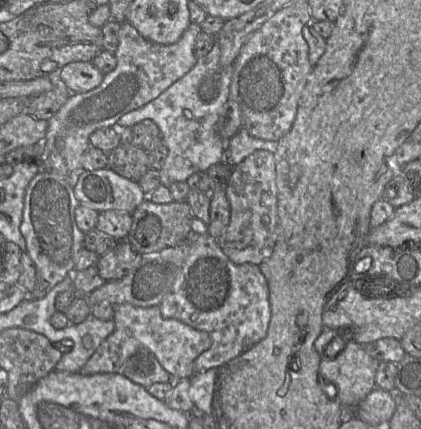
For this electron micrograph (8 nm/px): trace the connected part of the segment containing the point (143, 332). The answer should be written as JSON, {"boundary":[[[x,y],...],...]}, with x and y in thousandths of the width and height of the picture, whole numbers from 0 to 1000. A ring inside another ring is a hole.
{"boundary":[[[304,706],[271,713],[271,772],[238,802],[200,855],[197,874],[283,869],[283,860],[328,818],[349,816],[411,886],[451,883],[461,872],[461,841],[496,814],[501,793],[492,774],[466,769],[418,744],[385,739],[375,713],[330,716]]]}

